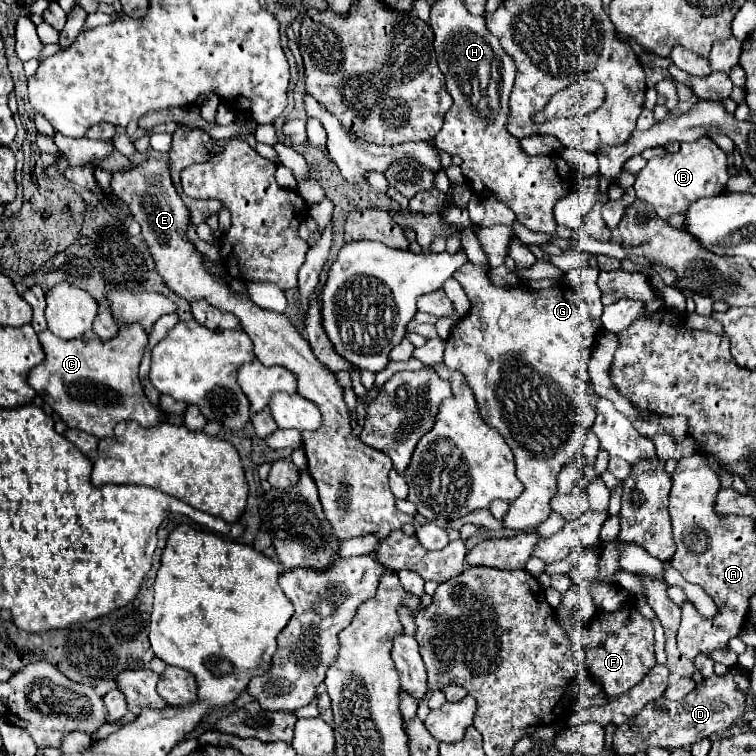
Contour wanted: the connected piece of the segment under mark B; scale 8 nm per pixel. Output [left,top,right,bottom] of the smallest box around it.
[633,137,729,219]

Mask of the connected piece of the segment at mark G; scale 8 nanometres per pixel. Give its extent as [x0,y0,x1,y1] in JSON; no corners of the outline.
[445,263,599,531]

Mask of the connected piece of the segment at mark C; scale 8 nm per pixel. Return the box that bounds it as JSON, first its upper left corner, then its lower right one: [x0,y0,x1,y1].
[27,323,161,439]

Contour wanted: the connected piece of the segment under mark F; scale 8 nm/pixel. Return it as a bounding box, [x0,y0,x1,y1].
[583,599,657,697]

